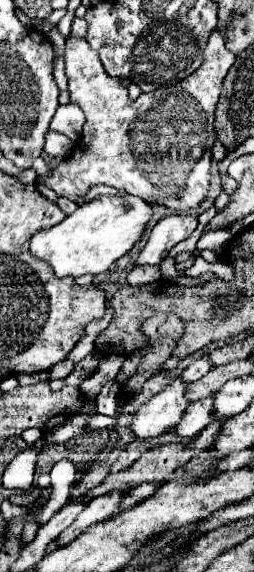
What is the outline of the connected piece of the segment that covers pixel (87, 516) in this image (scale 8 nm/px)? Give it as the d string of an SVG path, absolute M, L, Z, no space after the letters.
M103 495L103 497L99 497L99 499L93 499L93 501L81 511L81 515L75 519L75 523L73 523L71 527L67 527L67 531L63 531L63 535L59 535L57 547L69 545L69 543L75 541L87 527L109 519L109 517L117 511L121 499L123 499L123 495Z

